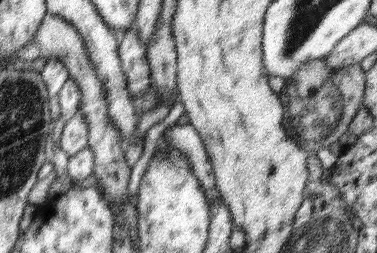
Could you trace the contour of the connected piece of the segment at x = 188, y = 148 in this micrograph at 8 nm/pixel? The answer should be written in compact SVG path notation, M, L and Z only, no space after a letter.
M177 124L164 132L162 140L169 142L175 150L179 150L183 156L189 159L189 164L201 183L206 201L208 204L214 204L218 200L219 194L210 158L197 129L193 125Z

